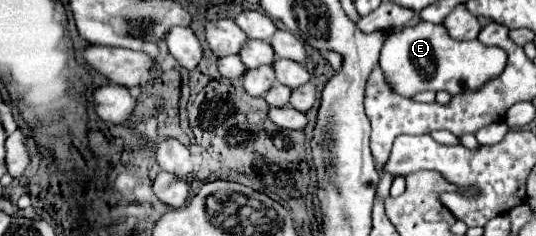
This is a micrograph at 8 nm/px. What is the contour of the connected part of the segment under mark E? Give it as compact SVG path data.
M418 23L414 27L404 27L400 31L392 31L380 53L380 69L386 73L386 81L390 81L390 89L394 93L412 99L424 91L448 91L450 95L474 91L482 87L486 81L498 77L506 65L506 53L500 47L482 45L478 39L474 41L456 41L450 39L442 25L434 23Z

